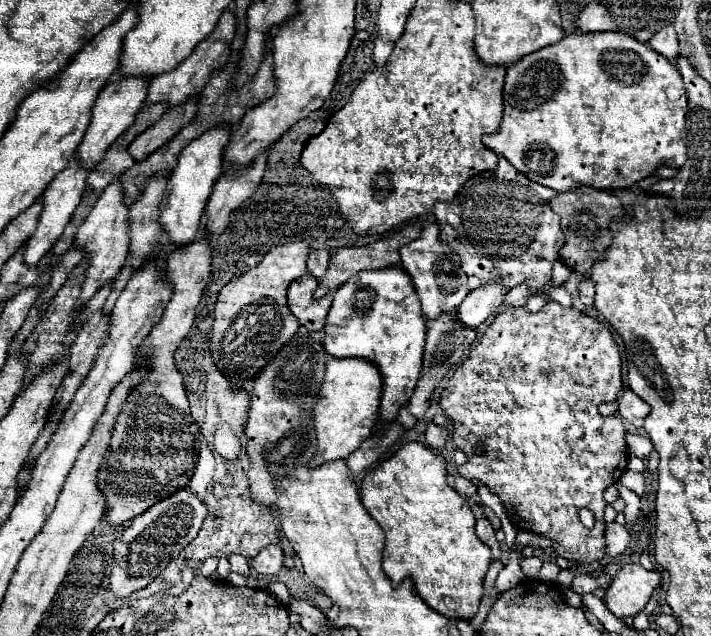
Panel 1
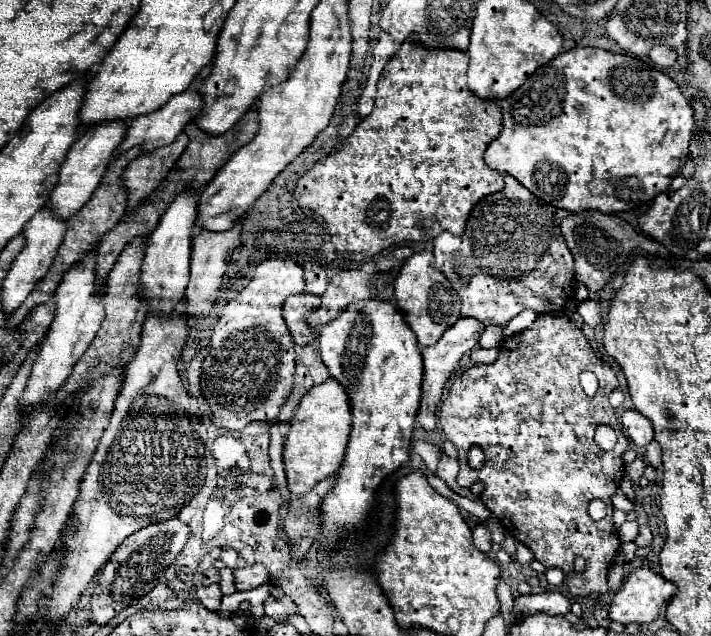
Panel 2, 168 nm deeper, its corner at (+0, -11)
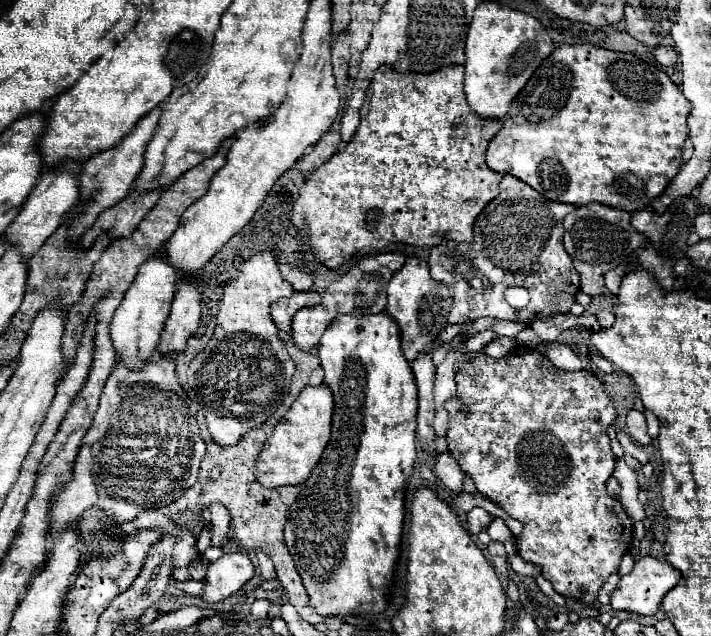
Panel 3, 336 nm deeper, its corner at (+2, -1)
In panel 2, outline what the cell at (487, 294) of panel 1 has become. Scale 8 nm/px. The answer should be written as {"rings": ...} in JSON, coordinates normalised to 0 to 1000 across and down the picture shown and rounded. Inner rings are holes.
{"rings":[[[647,500],[639,513],[633,513],[622,525],[616,541],[591,550],[594,553],[594,569],[596,569],[596,594],[594,594],[594,629],[591,629],[591,645],[588,645],[588,664],[596,676],[610,676],[613,673],[613,642],[619,635],[624,604],[627,604],[633,585],[639,582],[639,575],[644,572],[644,566],[672,541],[672,528],[678,522],[681,522],[681,509],[672,509],[672,503],[650,503]]]}

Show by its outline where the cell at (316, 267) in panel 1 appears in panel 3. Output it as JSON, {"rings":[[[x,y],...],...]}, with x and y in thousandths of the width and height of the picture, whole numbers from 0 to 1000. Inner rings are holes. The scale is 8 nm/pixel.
{"rings":[[[394,415],[394,428],[411,447],[414,456],[436,456],[442,447],[439,431],[430,421],[419,421],[411,415]]]}

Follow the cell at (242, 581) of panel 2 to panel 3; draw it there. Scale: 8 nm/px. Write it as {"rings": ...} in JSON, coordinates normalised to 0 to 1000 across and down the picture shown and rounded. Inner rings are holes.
{"rings":[[[315,871],[293,890],[284,940],[295,950],[315,943],[343,925],[343,918],[357,906],[357,899],[360,893],[349,871]]]}

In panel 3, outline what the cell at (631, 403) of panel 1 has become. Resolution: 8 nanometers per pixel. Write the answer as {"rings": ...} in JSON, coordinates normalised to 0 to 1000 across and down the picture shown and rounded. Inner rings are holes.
{"rings":[[[886,645],[883,648],[883,657],[880,657],[880,673],[883,673],[883,682],[889,686],[892,695],[897,698],[914,698],[914,686],[911,686],[911,676],[909,676],[909,654],[906,648],[900,645]]]}

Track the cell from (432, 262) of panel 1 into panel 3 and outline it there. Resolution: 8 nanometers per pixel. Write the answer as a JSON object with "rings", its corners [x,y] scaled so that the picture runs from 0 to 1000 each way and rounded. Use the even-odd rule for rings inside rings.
{"rings":[[[574,406],[568,418],[557,425],[557,431],[551,431],[546,443],[543,491],[563,513],[565,550],[577,569],[608,541],[608,535],[622,516],[627,516],[633,484],[636,484],[636,453],[630,453],[624,443],[613,443],[605,434],[602,412],[591,406]]]}

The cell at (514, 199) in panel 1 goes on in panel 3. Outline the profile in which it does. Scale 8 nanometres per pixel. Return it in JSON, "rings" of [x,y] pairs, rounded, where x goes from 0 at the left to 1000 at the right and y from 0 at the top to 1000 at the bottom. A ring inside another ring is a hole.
{"rings":[[[709,274],[703,286],[703,305],[672,336],[667,349],[667,377],[664,381],[630,381],[624,377],[619,387],[605,390],[605,431],[610,440],[622,440],[636,450],[636,487],[630,497],[633,509],[650,509],[658,503],[669,503],[678,497],[692,497],[703,503],[754,503],[762,497],[776,494],[796,494],[802,481],[807,478],[807,465],[816,456],[816,437],[813,428],[805,418],[802,399],[793,393],[790,368],[793,355],[790,346],[796,336],[802,336],[810,324],[805,321],[788,321],[768,314],[762,305],[757,305],[748,292],[731,286],[723,277]],[[717,450],[737,450],[745,459],[745,475],[740,484],[720,484],[709,459]]]}

